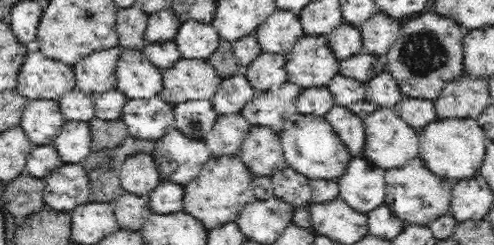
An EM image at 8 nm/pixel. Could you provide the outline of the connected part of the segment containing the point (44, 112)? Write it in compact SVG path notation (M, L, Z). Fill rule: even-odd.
M29 100L21 117L21 129L32 146L53 143L67 120L60 111L58 101Z

